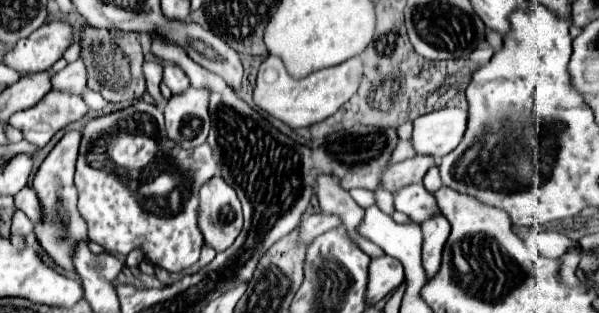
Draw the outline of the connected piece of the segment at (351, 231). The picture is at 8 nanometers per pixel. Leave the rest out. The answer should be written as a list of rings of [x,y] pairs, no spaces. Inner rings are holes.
[[[317,178],[317,198],[321,204],[321,210],[325,214],[333,214],[341,220],[345,226],[349,238],[371,258],[377,258],[377,254],[385,254],[377,244],[363,238],[359,234],[359,224],[363,222],[365,210],[349,196],[347,190],[341,190],[337,186],[337,178]]]

